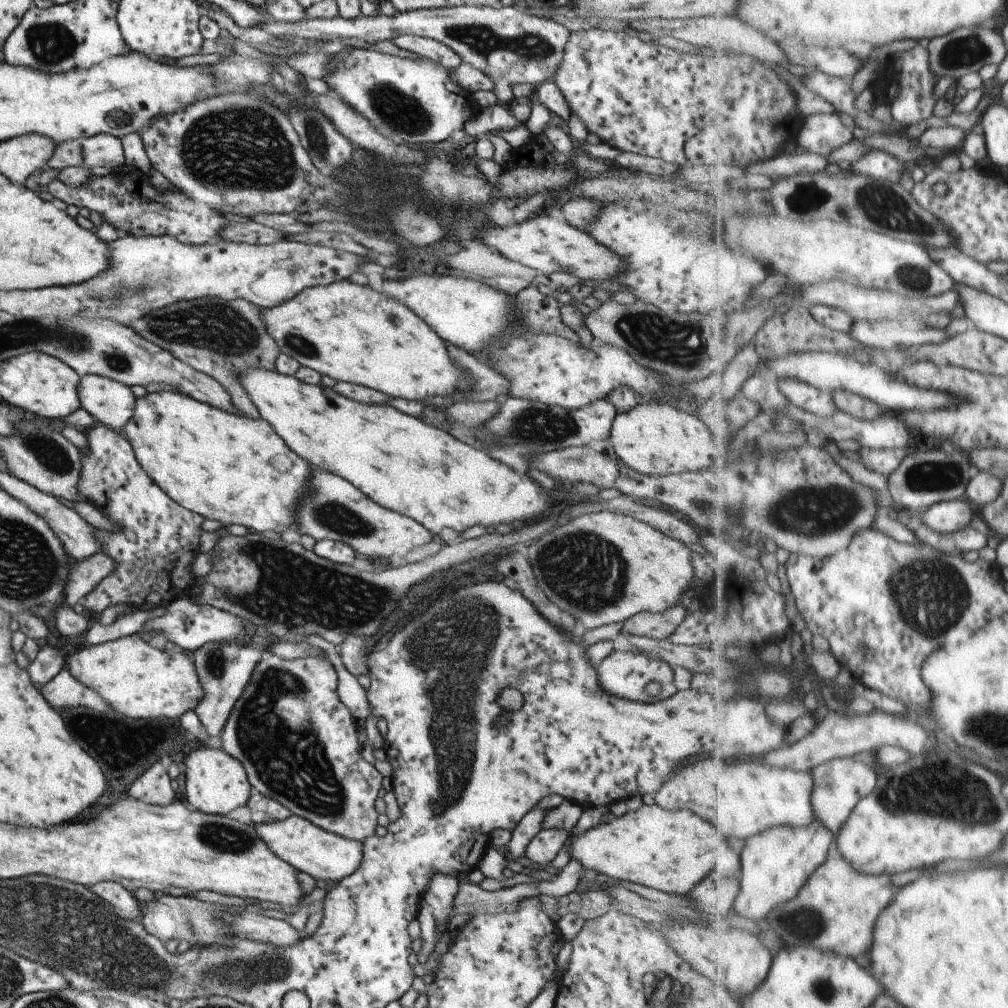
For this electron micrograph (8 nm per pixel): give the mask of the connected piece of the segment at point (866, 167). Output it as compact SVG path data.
M872 150L866 154L861 160L853 163L853 171L862 174L867 178L887 179L897 183L901 172L905 170L905 166L897 158L893 158L891 154L885 154L879 150Z

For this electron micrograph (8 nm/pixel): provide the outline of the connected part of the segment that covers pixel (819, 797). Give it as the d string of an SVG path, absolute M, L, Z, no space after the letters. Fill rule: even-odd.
M857 757L836 758L813 767L810 771L813 777L812 803L819 818L834 832L834 845L836 836L842 824L852 814L857 803L867 796L876 785L877 774L875 768L861 762Z

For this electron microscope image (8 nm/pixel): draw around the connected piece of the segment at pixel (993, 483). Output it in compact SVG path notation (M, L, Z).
M980 471L969 482L966 490L967 499L980 510L990 502L997 500L1003 492L1004 481L992 472Z

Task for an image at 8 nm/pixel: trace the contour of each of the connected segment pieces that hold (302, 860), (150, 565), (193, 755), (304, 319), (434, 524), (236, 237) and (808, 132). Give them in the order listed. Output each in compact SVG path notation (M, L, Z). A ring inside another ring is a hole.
M290 814L284 819L271 821L268 823L253 823L248 821L254 828L254 834L257 838L281 860L284 860L287 864L290 864L298 873L301 878L308 877L313 881L321 881L325 886L325 889L332 889L341 879L348 877L357 867L358 862L361 860L362 855L362 843L350 841L336 834L324 831L318 826L311 824L305 818Z
M97 424L84 435L87 441L87 450L80 456L79 478L76 489L85 501L97 508L107 520L111 520L117 530L97 530L100 538L100 547L114 564L112 571L102 578L87 594L80 600L82 608L91 612L101 612L107 606L113 604L126 604L133 610L149 610L165 605L179 596L189 596L190 585L196 581L190 575L193 558L199 554L199 536L201 536L201 522L203 518L195 512L189 512L171 498L167 498L141 470L137 464L131 445L120 432L109 428L104 424Z
M195 744L185 753L180 768L183 771L185 786L180 798L202 813L224 815L229 810L239 810L239 806L243 806L250 795L251 786L243 765L221 747L211 748Z
M341 279L327 286L305 288L291 300L261 310L261 320L265 332L271 332L279 353L287 350L287 355L297 360L300 366L313 370L317 368L318 373L329 378L363 384L393 398L421 398L423 392L443 392L442 397L450 397L453 391L461 391L464 394L463 401L467 401L468 390L472 387L472 381L469 382L467 376L461 374L461 370L457 370L447 358L437 334L419 316L409 312L409 308L405 308L405 304L399 300L389 298L383 292L375 292L367 285Z
M244 368L236 381L245 389L259 416L297 456L315 468L319 464L321 470L335 472L375 504L405 514L435 534L445 526L463 530L473 524L483 524L485 528L503 522L521 524L559 508L525 474L505 478L505 484L501 484L505 476L503 464L391 406L359 404L333 390L329 390L327 400L327 388L323 385L307 384L276 370Z
M235 220L228 221L228 224L220 231L220 235L222 240L227 243L270 245L284 241L287 233L255 221L239 222L239 220Z
M836 112L809 115L803 120L797 134L800 149L822 157L853 139L853 132L841 122Z

